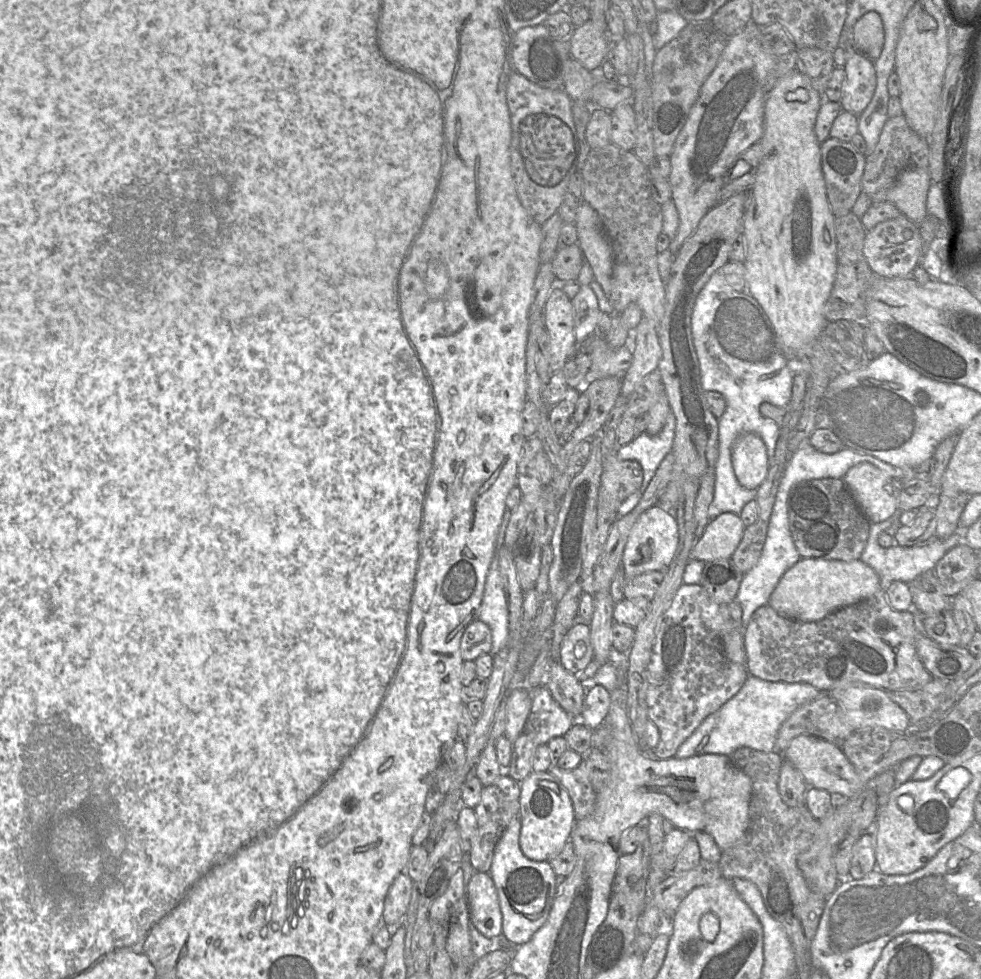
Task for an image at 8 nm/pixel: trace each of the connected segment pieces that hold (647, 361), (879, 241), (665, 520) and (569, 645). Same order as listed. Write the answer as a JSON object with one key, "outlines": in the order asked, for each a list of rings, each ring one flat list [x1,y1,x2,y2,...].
{"outlines":[[[642,316,633,331,632,363,622,377,621,395,629,397,645,376,654,372,662,357,662,349,653,320]],[[904,215,878,223,866,231,863,255,871,271,884,278,903,278,911,275,922,258,919,226]],[[655,505,640,514,631,528,622,556,626,578,633,578,650,571,665,571,671,564,679,543,676,519]],[[577,620,564,636,558,662,570,673,578,675,593,659,594,650,590,639,589,624]]]}

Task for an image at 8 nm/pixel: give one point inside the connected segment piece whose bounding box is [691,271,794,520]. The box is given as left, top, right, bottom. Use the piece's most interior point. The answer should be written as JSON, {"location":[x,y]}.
{"location":[739,355]}

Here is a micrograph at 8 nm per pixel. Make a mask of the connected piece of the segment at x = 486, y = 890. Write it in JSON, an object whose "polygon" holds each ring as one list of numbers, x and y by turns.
{"polygon":[[475,872,468,883,471,922,487,938,502,935,503,916,495,883,488,872]]}

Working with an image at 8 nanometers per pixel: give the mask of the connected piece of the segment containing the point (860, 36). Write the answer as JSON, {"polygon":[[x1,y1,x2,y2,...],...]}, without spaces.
{"polygon":[[869,11,857,20,851,34,851,44,871,60,880,56,884,44,884,26,876,11]]}

